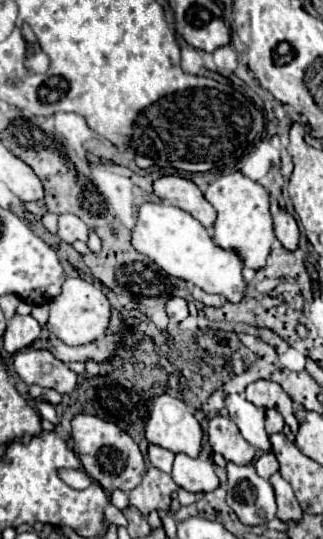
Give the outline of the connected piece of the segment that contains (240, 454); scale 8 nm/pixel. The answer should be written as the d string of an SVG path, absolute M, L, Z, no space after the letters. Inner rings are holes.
M216 415L210 421L208 437L214 453L220 453L226 461L236 465L248 465L254 461L256 449L240 435L236 423L232 423L230 417Z

